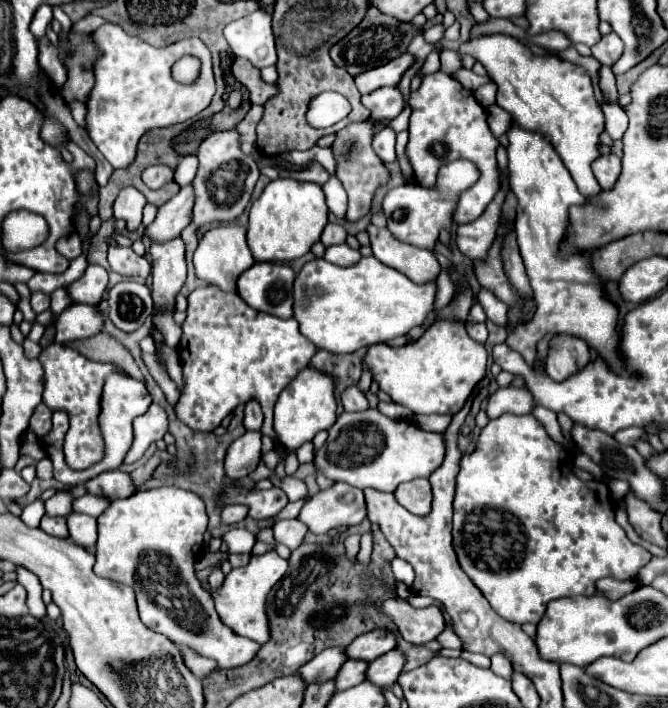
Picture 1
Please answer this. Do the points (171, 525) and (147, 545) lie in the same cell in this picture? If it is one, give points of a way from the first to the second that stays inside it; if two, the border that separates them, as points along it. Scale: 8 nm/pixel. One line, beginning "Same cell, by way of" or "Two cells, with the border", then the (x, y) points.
Same cell, by way of (159, 532)

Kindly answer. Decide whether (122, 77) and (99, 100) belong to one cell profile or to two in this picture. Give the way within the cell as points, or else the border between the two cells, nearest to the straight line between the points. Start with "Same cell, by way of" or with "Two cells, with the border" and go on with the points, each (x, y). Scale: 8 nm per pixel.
Same cell, by way of (108, 90)

